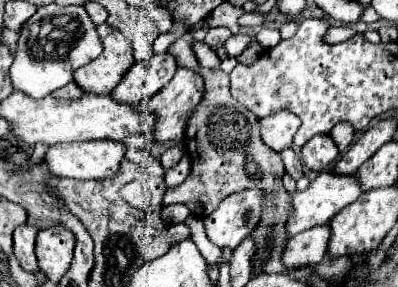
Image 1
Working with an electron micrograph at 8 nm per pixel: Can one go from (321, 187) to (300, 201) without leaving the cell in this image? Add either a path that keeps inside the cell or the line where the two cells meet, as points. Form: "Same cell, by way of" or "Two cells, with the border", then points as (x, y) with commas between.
Same cell, by way of (310, 197)

